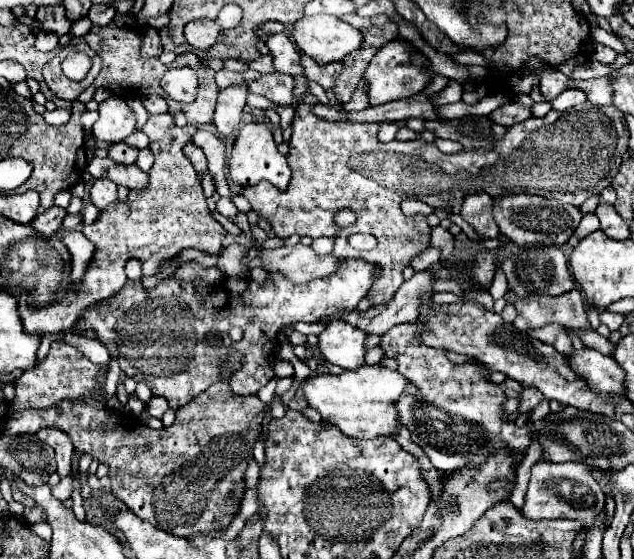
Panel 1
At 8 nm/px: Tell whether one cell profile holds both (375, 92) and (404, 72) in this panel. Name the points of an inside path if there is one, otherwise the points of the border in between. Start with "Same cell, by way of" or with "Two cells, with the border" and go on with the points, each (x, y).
Same cell, by way of (387, 77)

